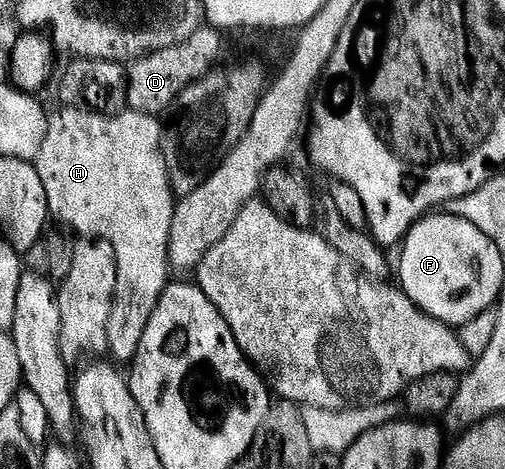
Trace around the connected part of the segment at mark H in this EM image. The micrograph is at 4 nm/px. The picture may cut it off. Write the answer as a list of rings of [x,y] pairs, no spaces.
[[[61,107],[59,111],[49,119],[34,161],[38,178],[42,178],[48,210],[55,219],[57,216],[62,223],[69,224],[64,226],[73,233],[80,232],[76,234],[81,237],[105,240],[114,246],[116,300],[110,310],[110,322],[106,322],[107,355],[113,356],[111,359],[117,365],[128,366],[136,359],[142,334],[146,334],[146,322],[170,283],[168,239],[177,201],[168,181],[164,152],[160,149],[162,124],[157,117],[131,110],[119,116],[99,116],[97,112],[80,112],[77,108]]]

